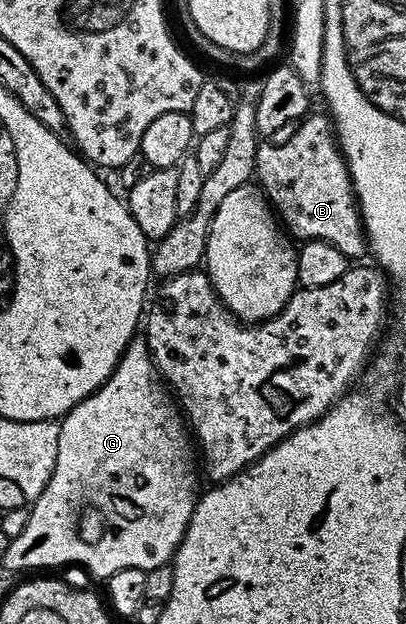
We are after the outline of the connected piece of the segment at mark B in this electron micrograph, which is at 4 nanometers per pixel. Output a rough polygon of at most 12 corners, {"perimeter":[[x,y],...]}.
{"perimeter":[[330,120],[261,143],[254,176],[297,241],[366,252]]}

